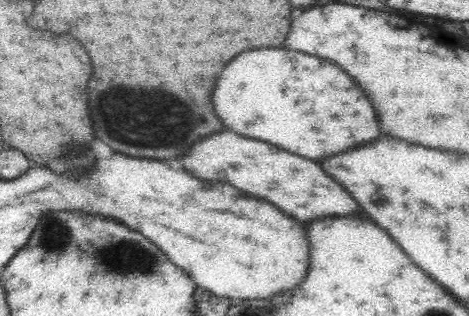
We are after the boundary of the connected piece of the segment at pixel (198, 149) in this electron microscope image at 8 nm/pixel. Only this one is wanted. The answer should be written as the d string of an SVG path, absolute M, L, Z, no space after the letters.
M218 132L198 140L186 156L180 158L182 170L202 182L228 182L230 186L274 204L296 220L316 220L324 216L348 216L358 212L358 204L330 180L312 160L294 156L260 140L250 140L234 132Z

